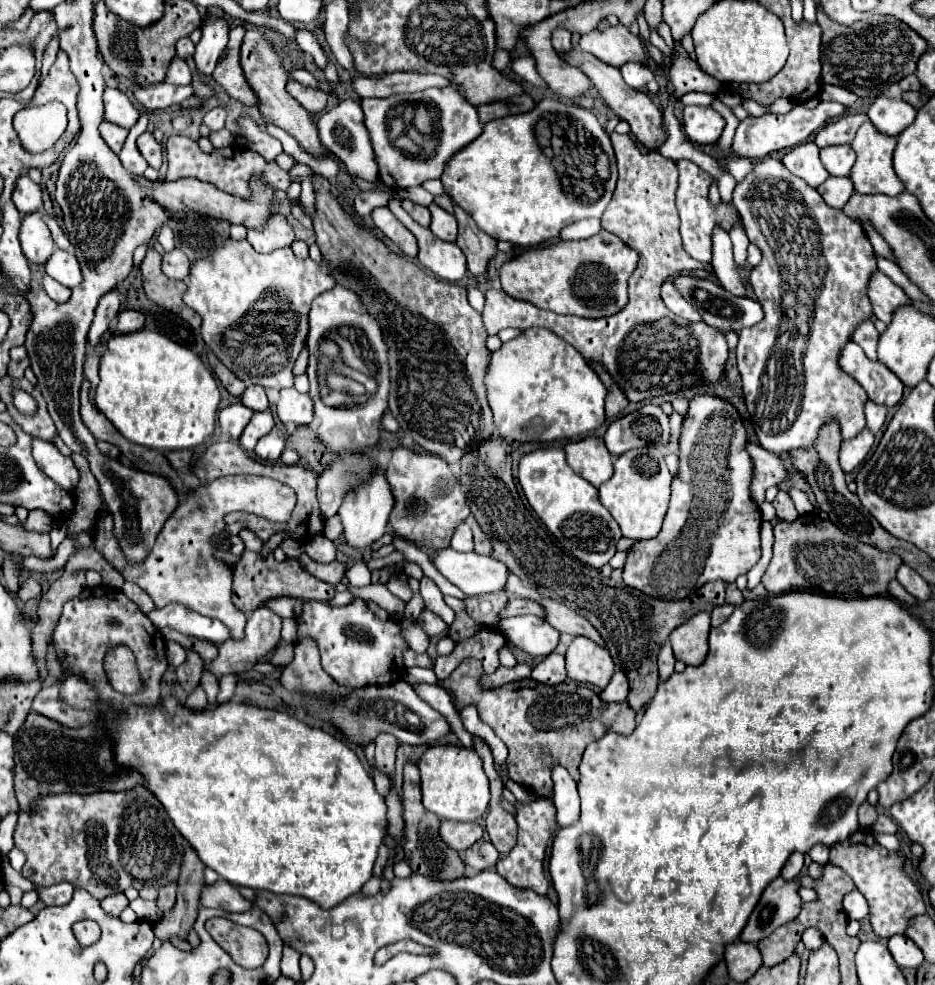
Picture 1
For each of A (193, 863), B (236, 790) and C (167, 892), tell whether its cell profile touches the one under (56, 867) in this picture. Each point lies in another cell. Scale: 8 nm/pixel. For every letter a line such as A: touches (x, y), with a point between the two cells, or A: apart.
A: touches (180, 862)
B: touches (167, 814)
C: touches (167, 884)

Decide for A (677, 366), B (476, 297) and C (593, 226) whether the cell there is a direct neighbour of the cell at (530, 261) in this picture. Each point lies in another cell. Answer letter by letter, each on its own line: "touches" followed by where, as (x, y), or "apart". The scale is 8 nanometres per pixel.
A: touches (579, 315)
B: apart
C: touches (580, 239)

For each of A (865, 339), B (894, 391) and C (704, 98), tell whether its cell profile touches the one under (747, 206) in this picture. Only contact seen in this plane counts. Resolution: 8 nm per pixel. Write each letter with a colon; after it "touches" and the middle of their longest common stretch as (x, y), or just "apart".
A: touches (855, 327)
B: touches (847, 373)
C: apart

